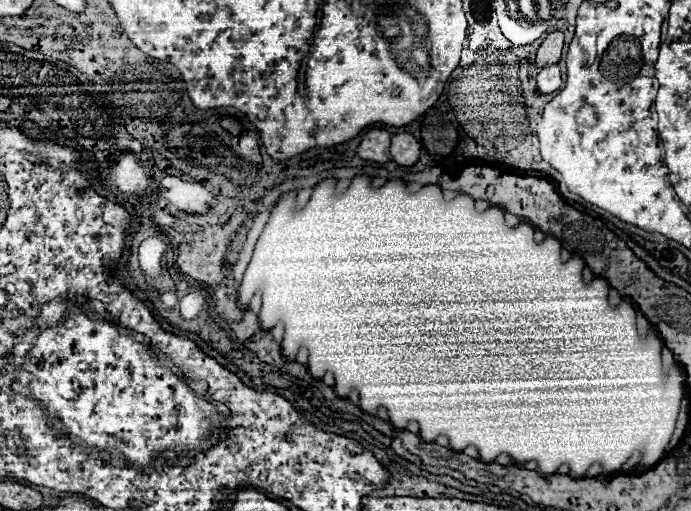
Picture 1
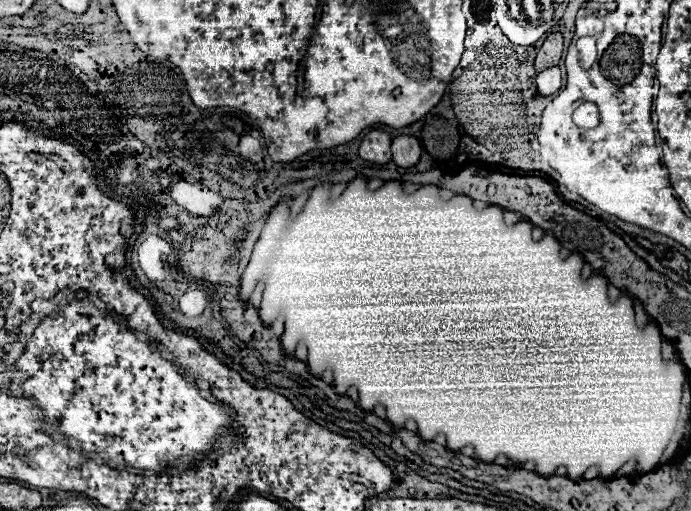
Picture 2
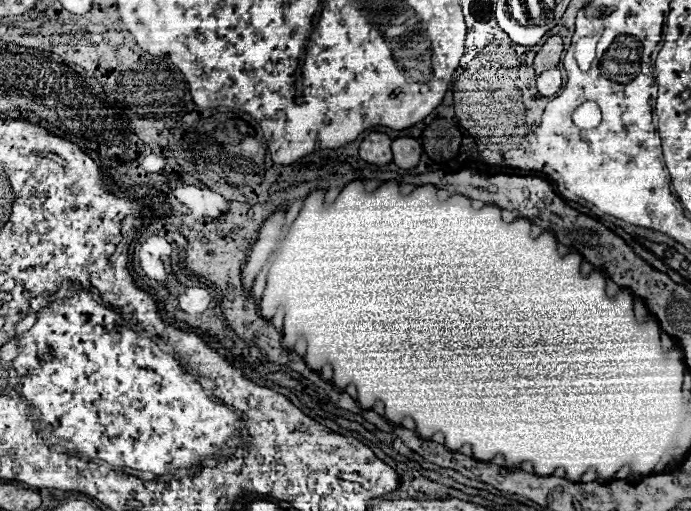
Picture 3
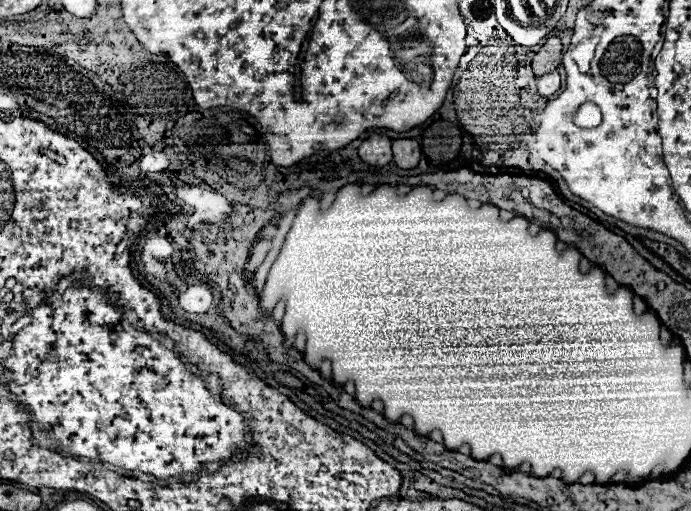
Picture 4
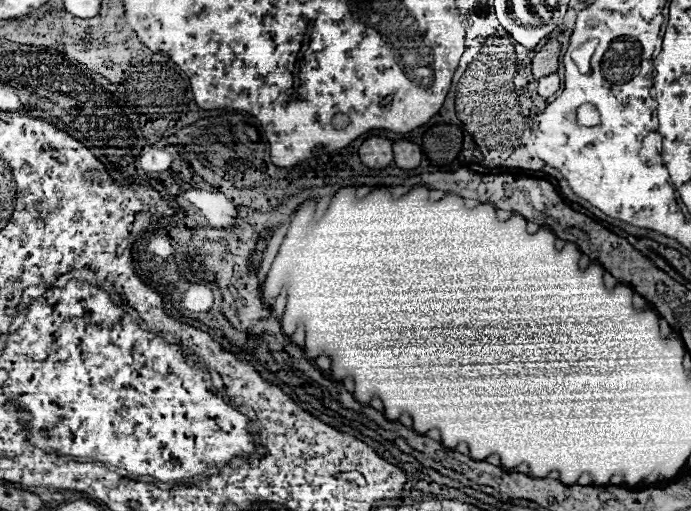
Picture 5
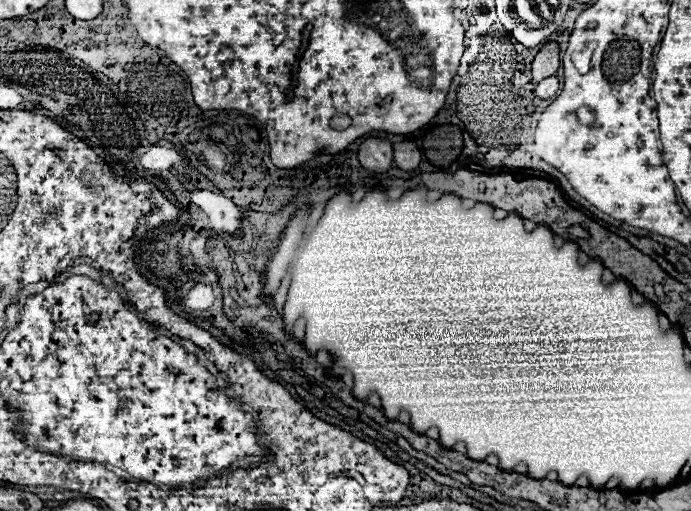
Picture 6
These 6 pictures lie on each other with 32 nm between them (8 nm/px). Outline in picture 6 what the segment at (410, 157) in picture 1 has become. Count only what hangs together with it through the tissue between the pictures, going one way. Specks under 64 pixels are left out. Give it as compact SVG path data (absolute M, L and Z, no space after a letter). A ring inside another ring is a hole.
M402 142L394 146L394 164L400 170L406 170L406 172L416 170L420 164L420 158L422 158L422 152L412 142Z

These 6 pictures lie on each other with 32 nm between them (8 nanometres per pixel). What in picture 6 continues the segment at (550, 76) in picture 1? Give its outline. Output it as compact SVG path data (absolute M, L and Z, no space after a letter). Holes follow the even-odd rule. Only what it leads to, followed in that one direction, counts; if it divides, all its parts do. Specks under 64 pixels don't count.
M554 76L554 78L546 78L544 82L540 82L538 86L536 86L536 96L538 98L542 98L542 100L546 100L546 98L552 98L556 92L558 92L558 78Z

